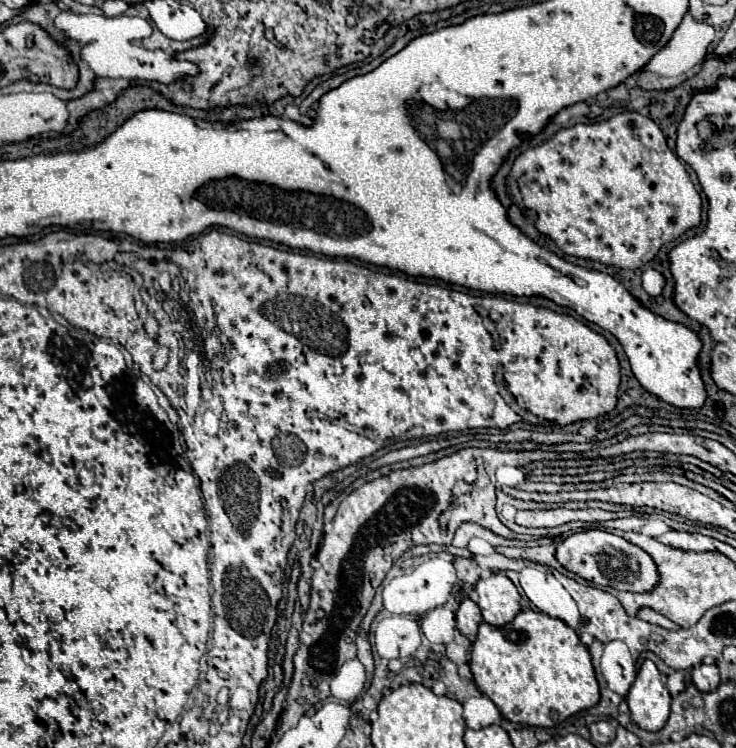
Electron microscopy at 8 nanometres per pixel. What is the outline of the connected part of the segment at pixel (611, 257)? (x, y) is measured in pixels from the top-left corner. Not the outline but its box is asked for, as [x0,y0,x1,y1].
[508,111,702,269]

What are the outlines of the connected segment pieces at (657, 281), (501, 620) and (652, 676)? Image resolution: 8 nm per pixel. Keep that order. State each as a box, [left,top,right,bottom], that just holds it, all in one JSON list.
[[642,269,666,297],[474,573,522,627],[626,661,670,731]]

